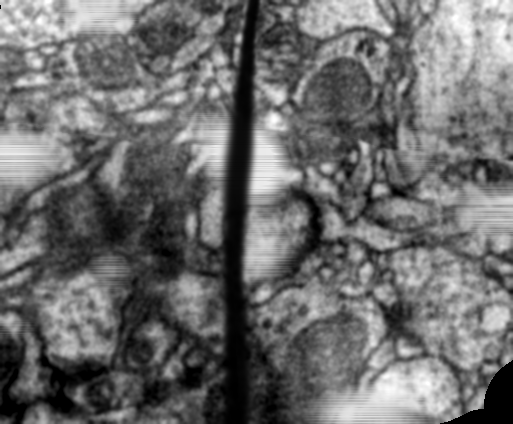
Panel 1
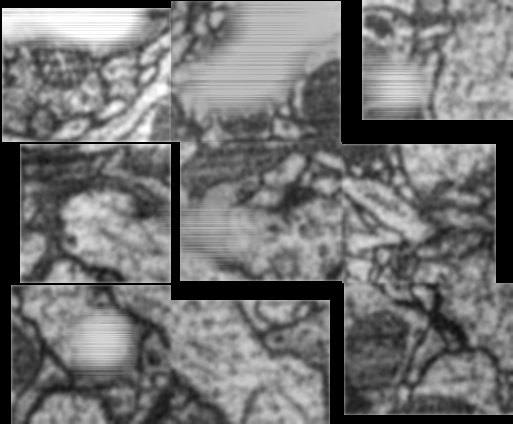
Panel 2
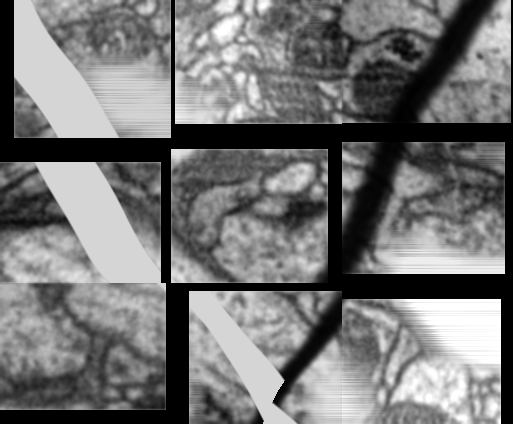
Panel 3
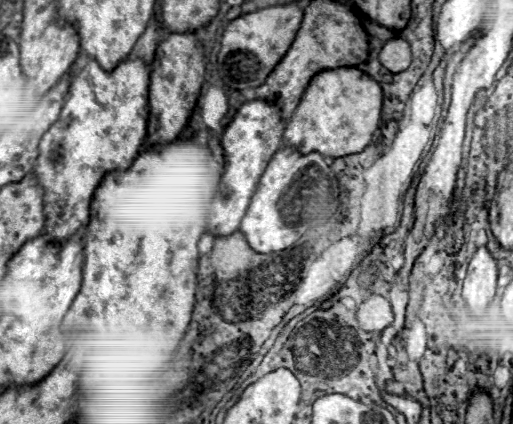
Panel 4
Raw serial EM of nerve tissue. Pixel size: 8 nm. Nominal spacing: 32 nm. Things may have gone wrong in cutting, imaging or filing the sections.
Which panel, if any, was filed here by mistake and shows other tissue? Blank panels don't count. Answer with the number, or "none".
4

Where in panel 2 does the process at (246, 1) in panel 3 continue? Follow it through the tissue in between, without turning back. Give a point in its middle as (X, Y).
(199, 28)

